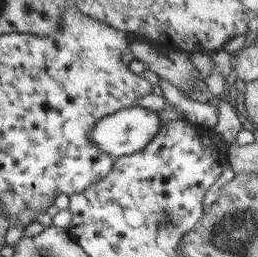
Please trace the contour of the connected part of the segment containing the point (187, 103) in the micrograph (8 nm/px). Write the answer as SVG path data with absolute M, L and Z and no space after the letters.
M160 79L158 85L163 93L163 99L172 103L174 107L178 107L181 114L184 115L184 119L191 124L208 129L212 129L216 125L218 117L216 103L205 99L188 98L180 93L174 85L164 81L164 79Z

